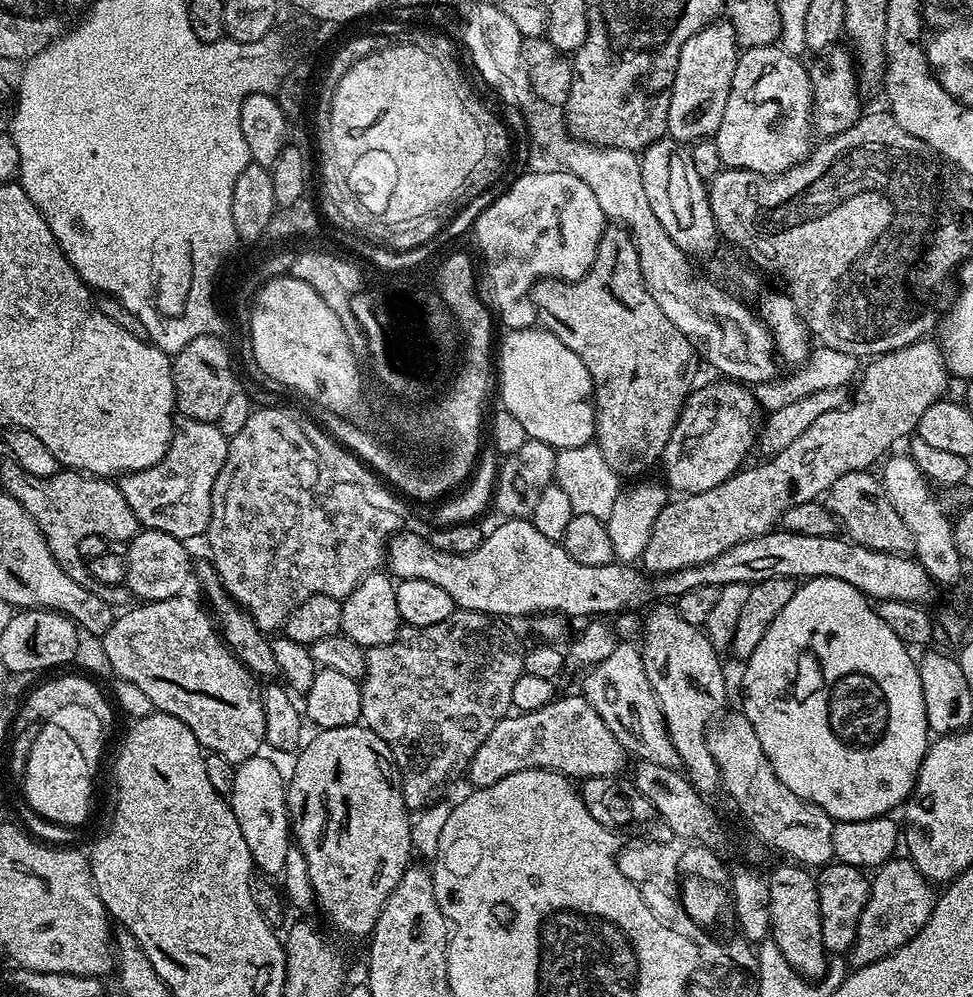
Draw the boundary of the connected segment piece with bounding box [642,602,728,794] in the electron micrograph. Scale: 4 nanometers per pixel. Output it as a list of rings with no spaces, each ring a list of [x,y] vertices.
[[[657,603],[652,610],[642,620],[646,678],[650,678],[650,686],[662,706],[668,733],[674,742],[674,750],[678,750],[688,781],[697,792],[709,794],[721,787],[720,771],[714,762],[714,754],[710,754],[708,734],[714,721],[725,711],[728,688],[724,685],[724,668],[716,657],[719,656],[718,649],[697,625],[678,615],[671,603]]]

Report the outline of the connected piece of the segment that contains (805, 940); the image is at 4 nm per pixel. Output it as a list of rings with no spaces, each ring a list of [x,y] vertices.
[[[783,862],[772,873],[767,873],[768,897],[770,898],[770,926],[772,931],[770,938],[782,950],[786,962],[794,966],[794,970],[799,976],[809,978],[820,978],[828,968],[830,954],[824,949],[822,942],[821,918],[818,914],[818,890],[816,889],[815,875],[807,867],[801,866],[795,862]]]

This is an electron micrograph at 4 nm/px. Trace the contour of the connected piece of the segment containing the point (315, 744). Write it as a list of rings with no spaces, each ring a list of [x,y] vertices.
[[[357,722],[350,726],[322,728],[315,734],[317,736],[308,745],[305,743],[299,749],[300,757],[286,784],[290,832],[295,839],[296,836],[300,839],[298,846],[310,870],[318,908],[320,904],[338,931],[367,937],[378,922],[378,914],[382,914],[386,898],[390,898],[394,886],[398,886],[402,874],[410,867],[408,859],[413,859],[410,809],[404,801],[400,771],[396,769],[390,746],[386,746],[374,730]]]

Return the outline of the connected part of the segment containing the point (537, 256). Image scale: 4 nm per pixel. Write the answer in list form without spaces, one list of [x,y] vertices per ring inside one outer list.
[[[563,170],[556,172],[528,172],[509,183],[492,205],[482,210],[474,225],[476,244],[484,255],[488,267],[488,280],[492,283],[491,307],[500,311],[505,329],[530,328],[537,323],[536,308],[532,305],[532,287],[540,280],[582,280],[592,268],[604,236],[606,217],[594,190],[574,174]]]

